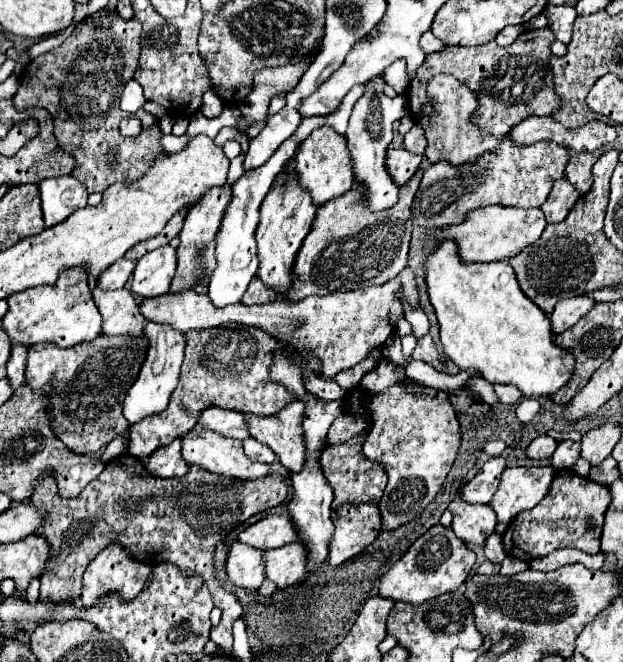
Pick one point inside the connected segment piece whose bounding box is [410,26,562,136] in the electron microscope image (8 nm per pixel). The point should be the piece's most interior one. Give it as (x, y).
(512, 83)

